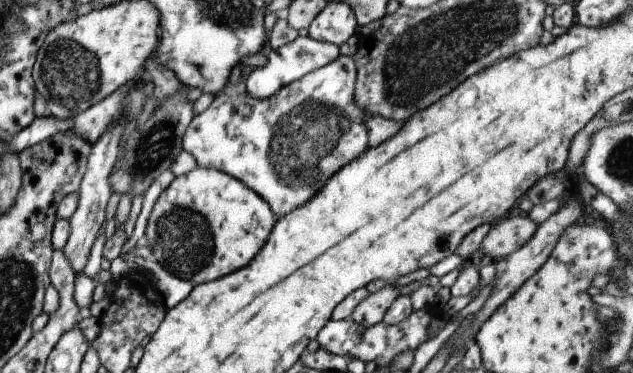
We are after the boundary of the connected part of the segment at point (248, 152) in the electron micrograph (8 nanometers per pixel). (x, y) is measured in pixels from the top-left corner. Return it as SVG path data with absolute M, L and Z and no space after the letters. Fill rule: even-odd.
M259 51L241 58L231 69L222 91L213 95L205 110L191 118L182 135L182 149L193 156L200 168L213 168L243 182L243 185L263 198L277 221L295 207L309 201L333 173L367 149L368 131L364 122L371 116L354 102L356 67L352 56L339 54L331 63L283 85L268 98L252 98L244 88L245 83L239 83L240 69L244 65L261 68L267 60L266 54Z

